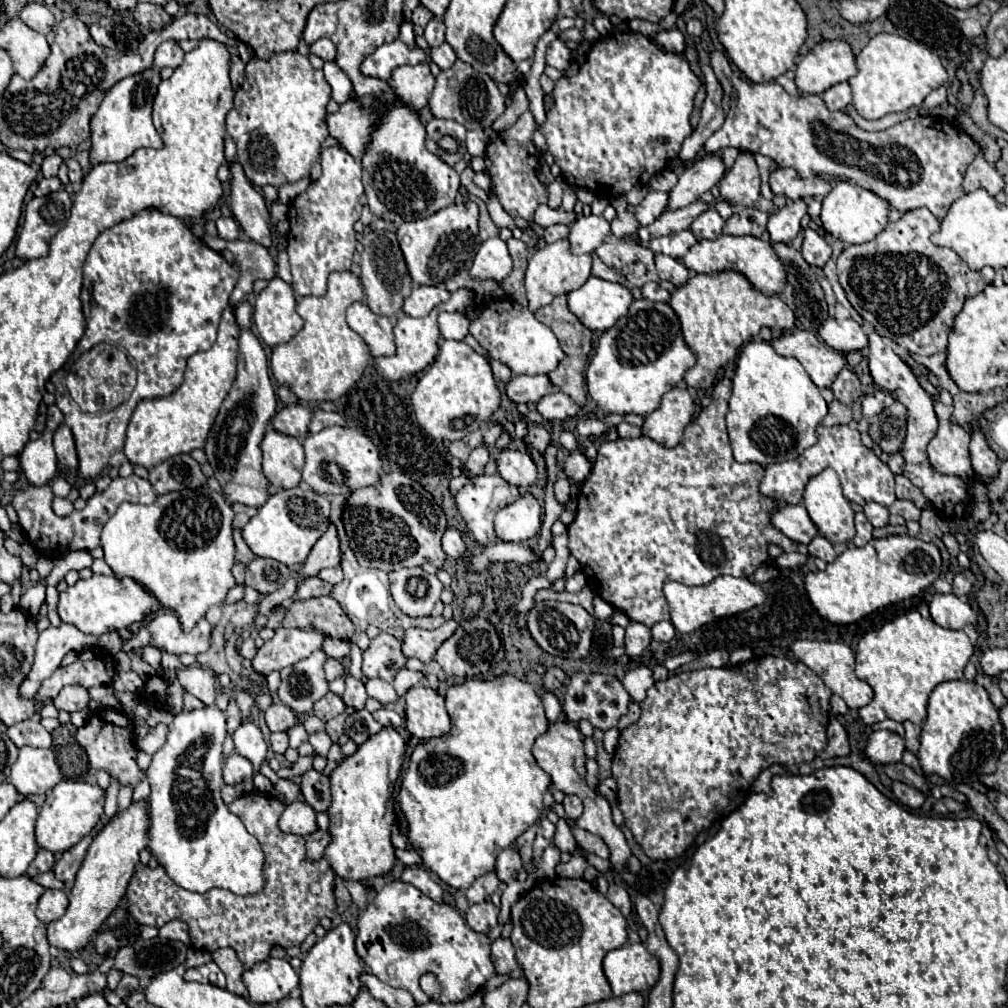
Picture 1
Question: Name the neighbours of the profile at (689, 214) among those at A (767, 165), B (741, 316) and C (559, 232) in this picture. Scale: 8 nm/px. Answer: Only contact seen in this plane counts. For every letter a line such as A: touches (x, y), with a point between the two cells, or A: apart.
A: apart
B: apart
C: apart

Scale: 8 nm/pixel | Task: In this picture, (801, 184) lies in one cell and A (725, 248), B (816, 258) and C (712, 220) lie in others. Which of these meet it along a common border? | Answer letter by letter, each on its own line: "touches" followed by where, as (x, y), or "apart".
A: apart
B: apart
C: apart

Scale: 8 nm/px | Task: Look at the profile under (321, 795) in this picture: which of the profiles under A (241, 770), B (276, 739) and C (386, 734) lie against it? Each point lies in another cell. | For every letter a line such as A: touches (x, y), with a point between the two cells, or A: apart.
A: apart
B: apart
C: touches (330, 794)

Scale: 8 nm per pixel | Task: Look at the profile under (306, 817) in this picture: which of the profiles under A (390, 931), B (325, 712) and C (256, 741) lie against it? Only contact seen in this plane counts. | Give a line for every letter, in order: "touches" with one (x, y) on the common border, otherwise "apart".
A: apart
B: apart
C: apart

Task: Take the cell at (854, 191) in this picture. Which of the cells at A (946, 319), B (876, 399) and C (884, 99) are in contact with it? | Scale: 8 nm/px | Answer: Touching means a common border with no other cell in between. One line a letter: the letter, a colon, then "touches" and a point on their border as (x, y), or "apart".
A: touches (870, 239)
B: apart
C: apart

